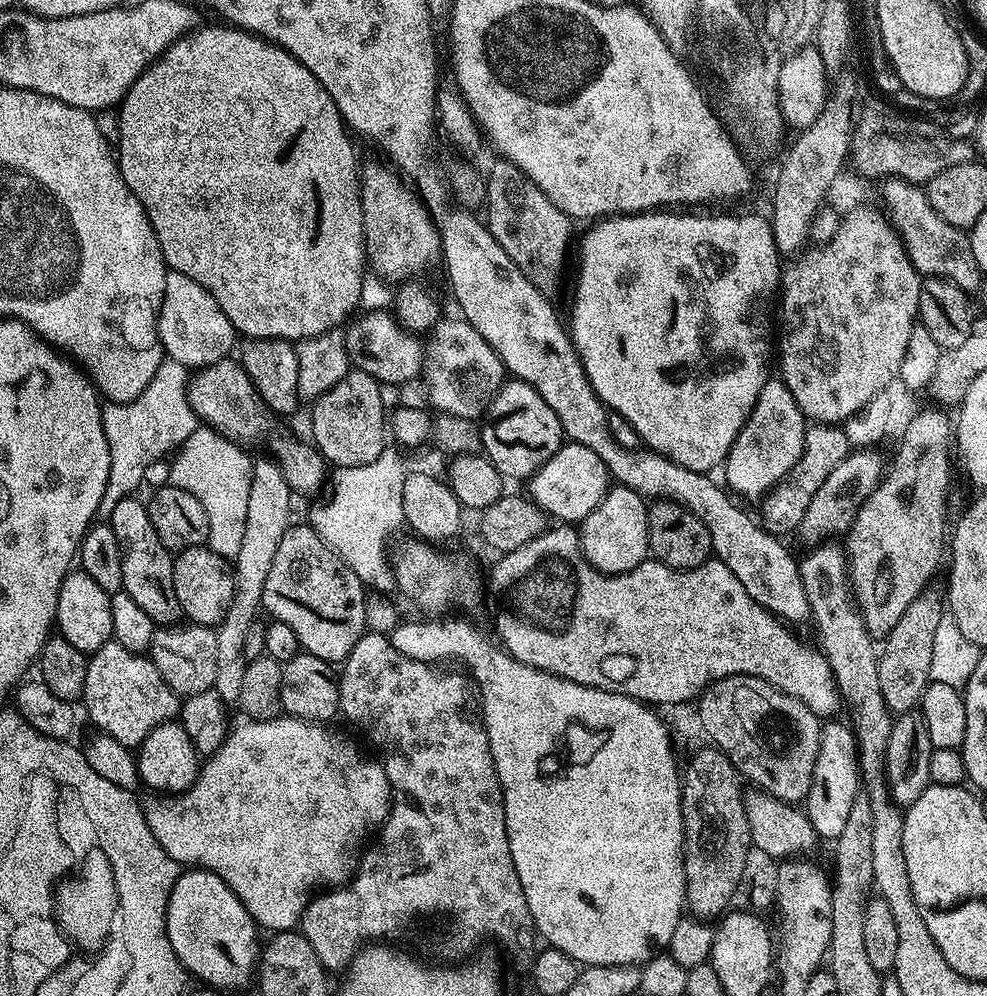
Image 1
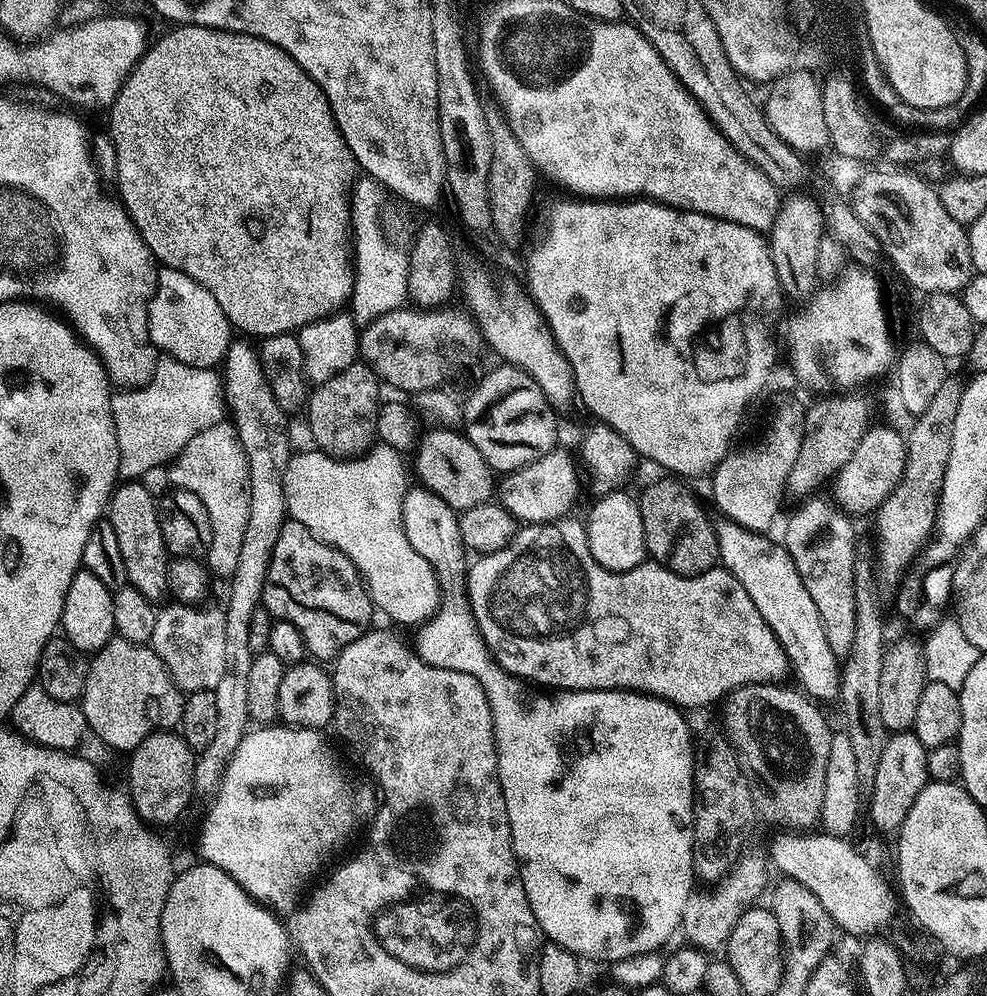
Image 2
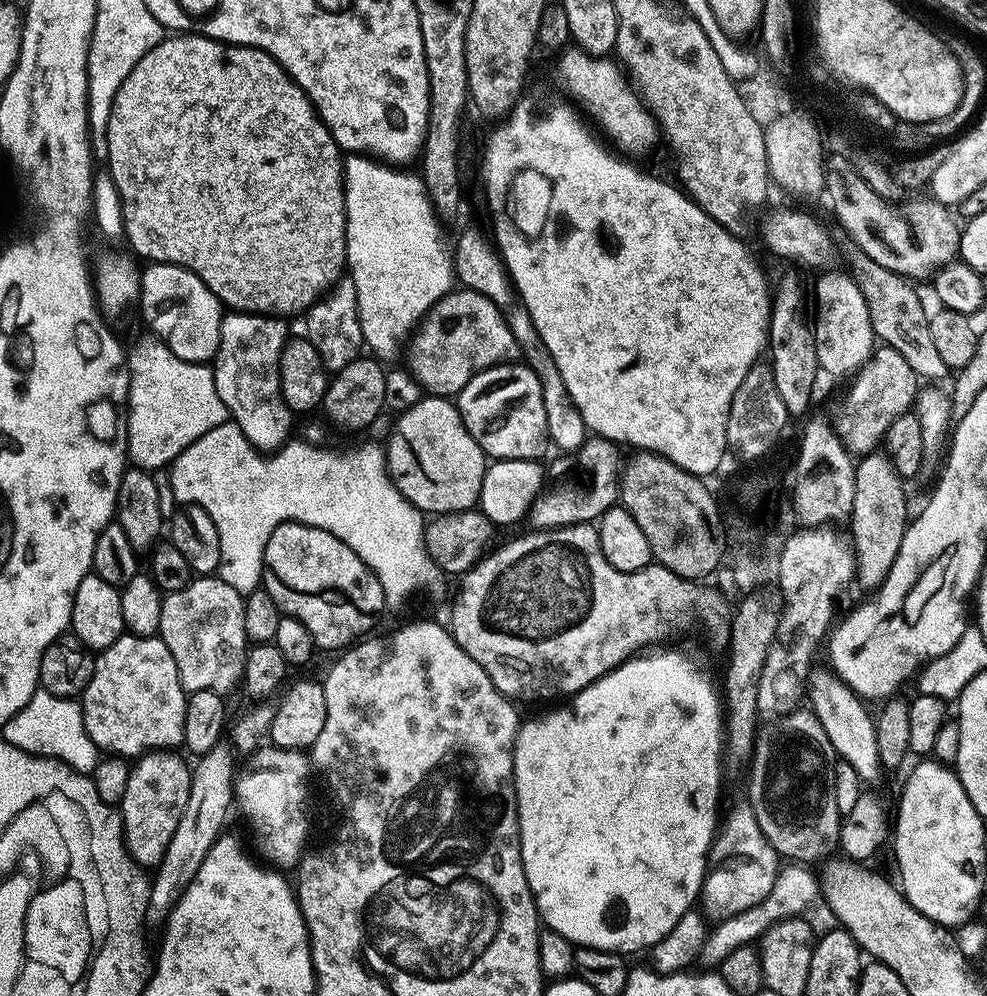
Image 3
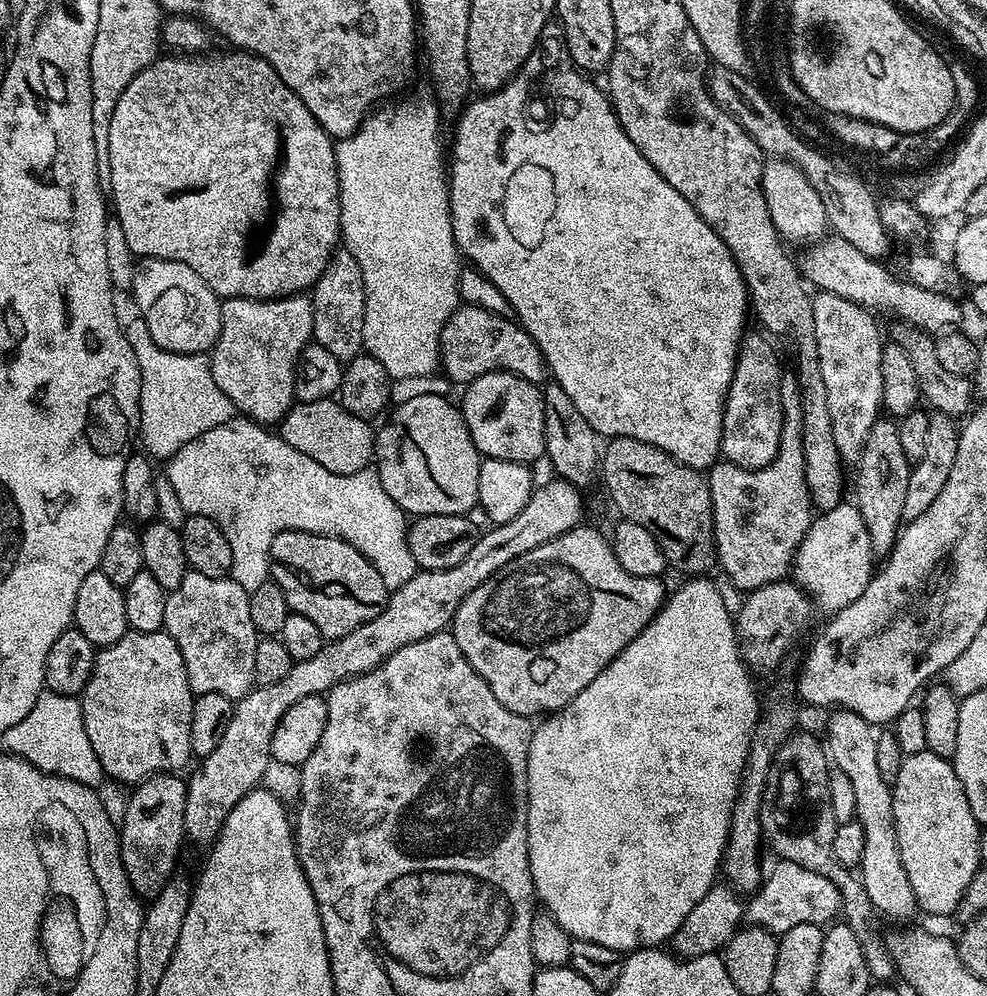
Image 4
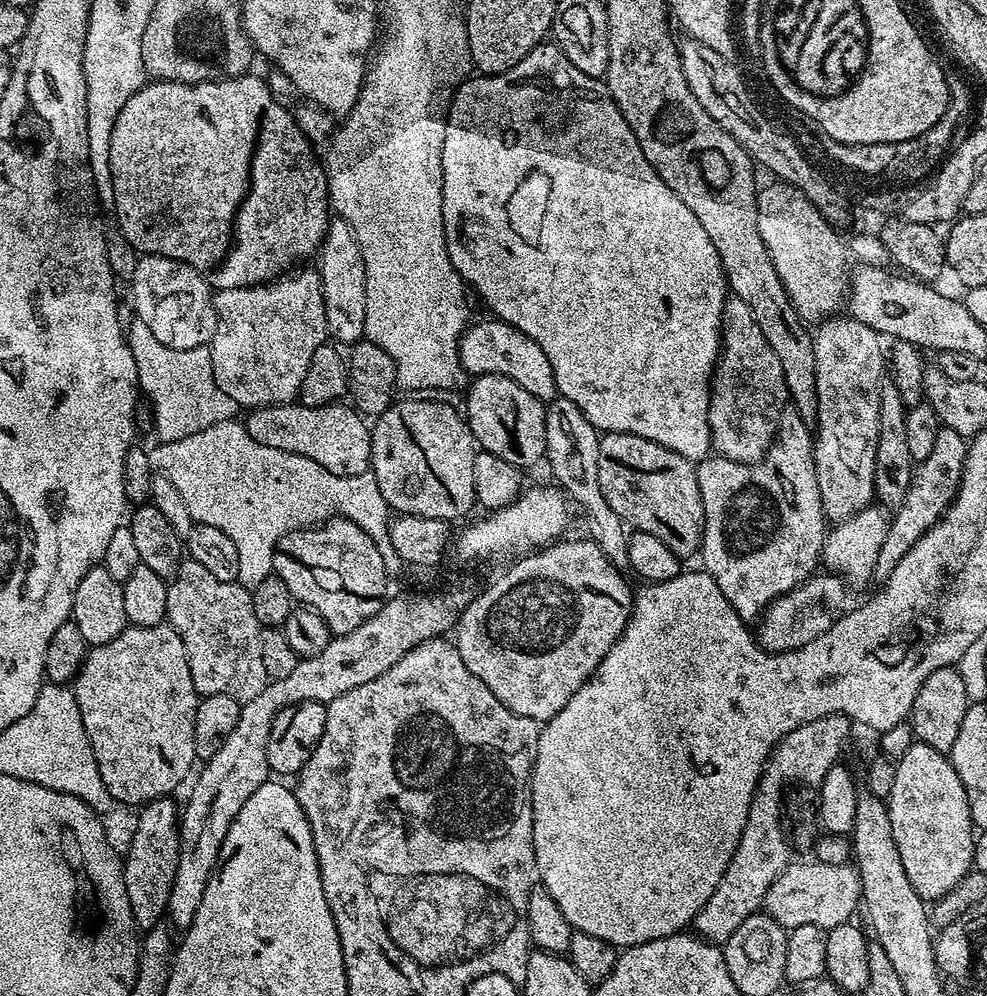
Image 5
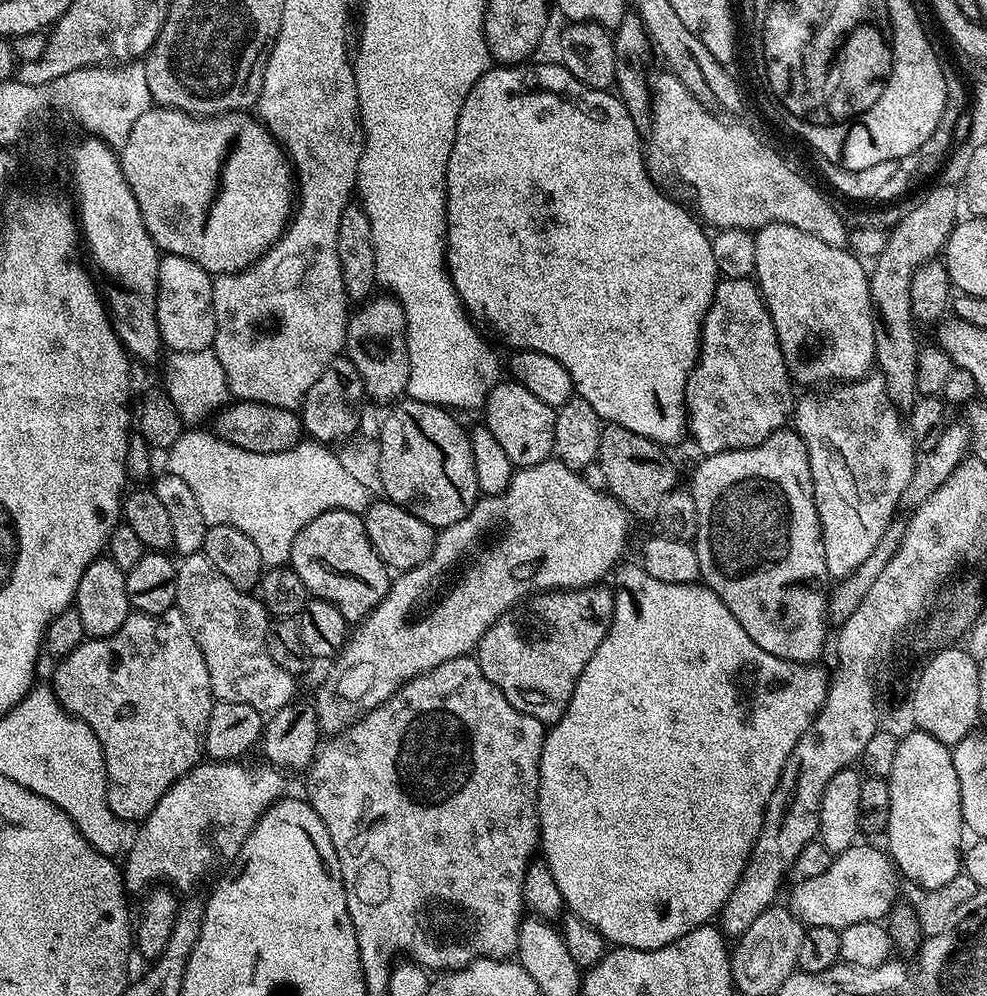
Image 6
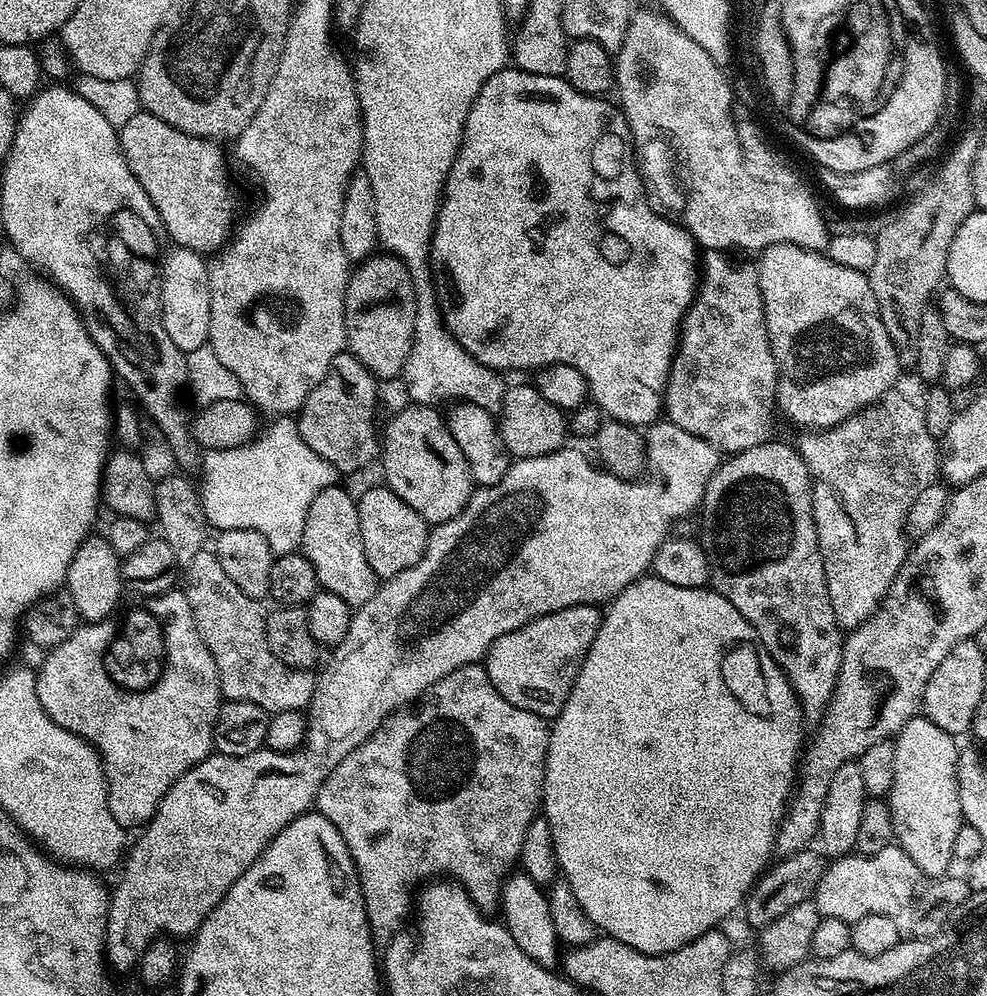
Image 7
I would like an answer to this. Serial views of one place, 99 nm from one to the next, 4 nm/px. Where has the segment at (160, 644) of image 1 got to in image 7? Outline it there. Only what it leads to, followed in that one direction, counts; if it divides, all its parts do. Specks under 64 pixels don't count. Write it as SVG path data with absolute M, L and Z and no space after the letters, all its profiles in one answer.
M215 551L194 554L182 572L182 591L190 602L198 634L214 658L224 700L254 702L254 706L269 714L286 710L299 712L311 705L317 677L302 668L288 668L270 654L264 625L266 612L260 609L261 601L242 594L242 590L230 582Z

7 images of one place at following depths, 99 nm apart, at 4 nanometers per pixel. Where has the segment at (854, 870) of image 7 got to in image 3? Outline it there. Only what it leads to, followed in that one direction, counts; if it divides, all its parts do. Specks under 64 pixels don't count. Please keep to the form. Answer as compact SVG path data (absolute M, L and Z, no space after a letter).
M796 862L781 867L773 884L773 890L768 897L763 898L760 904L750 906L749 909L736 916L717 923L704 940L699 963L705 964L708 967L705 969L708 970L719 969L720 963L730 954L734 954L734 950L755 945L766 929L772 928L780 920L790 920L804 914L804 911L821 895L817 877L813 873L811 876L804 868L807 867Z

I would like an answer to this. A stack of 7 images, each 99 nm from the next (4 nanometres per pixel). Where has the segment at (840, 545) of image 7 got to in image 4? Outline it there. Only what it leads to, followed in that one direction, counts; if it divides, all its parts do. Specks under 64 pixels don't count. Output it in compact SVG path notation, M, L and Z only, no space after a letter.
M817 291L815 295L812 296L812 313L814 314L814 338L818 346L818 362L822 370L822 382L826 382L826 406L830 406L830 422L832 423L832 433L834 434L834 446L838 446L838 454L840 455L841 461L843 461L845 465L852 466L859 461L866 438L870 435L870 426L874 426L874 422L882 412L884 383L882 382L882 376L880 374L880 350L882 347L880 328L876 325L877 317L869 312L868 309L863 308L861 304L850 302L846 298L842 298L833 292Z

